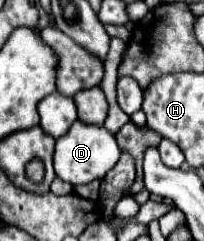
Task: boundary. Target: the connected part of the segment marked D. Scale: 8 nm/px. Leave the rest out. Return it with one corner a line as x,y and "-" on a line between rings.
75,121
71,125
71,129
67,131
67,135
57,139
53,165
55,165
55,173
57,173
59,179
77,187
77,185
87,185
95,179
103,179
105,173
115,167
119,157
121,157
121,151
115,143
113,133
109,133
103,125
101,127
91,127
91,125
83,125
79,121

